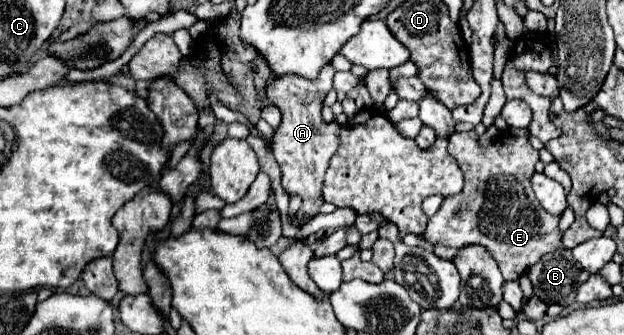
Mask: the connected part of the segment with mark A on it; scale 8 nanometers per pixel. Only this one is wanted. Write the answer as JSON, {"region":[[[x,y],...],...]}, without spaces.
{"region":[[[325,65],[325,69],[321,69],[317,81],[305,81],[301,77],[279,77],[279,79],[273,79],[265,89],[267,99],[283,115],[283,121],[275,129],[269,145],[281,167],[283,189],[289,195],[299,195],[303,201],[301,209],[295,215],[297,221],[303,221],[307,215],[317,215],[319,207],[323,205],[323,195],[321,195],[323,177],[325,177],[329,159],[335,155],[335,151],[339,147],[341,125],[337,121],[325,123],[323,115],[321,115],[323,99],[325,99],[327,91],[333,87],[333,73],[335,73],[335,69],[331,65]]]}

